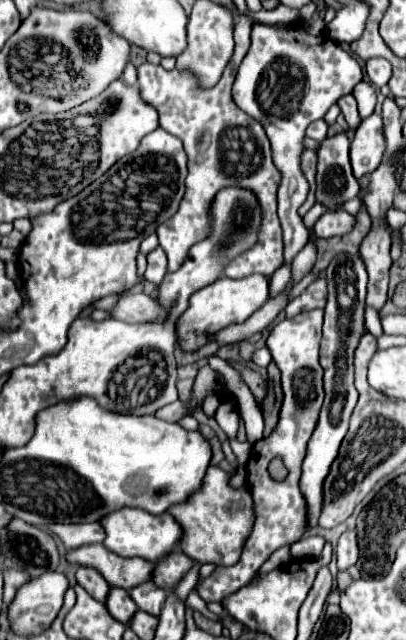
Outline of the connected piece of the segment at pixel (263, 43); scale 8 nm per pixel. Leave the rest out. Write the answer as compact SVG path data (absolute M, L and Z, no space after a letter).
M302 22L272 24L272 26L252 24L250 50L238 68L232 96L234 96L234 102L248 116L258 120L262 124L262 128L266 130L266 136L270 140L270 148L272 148L274 166L278 168L278 172L282 176L276 196L278 196L278 218L280 218L280 224L284 230L284 264L290 264L294 260L294 256L306 246L308 236L310 236L310 230L302 224L302 218L298 214L298 208L306 200L306 194L308 194L308 182L300 170L300 154L304 150L304 146L302 146L304 132L310 126L310 122L324 118L324 114L328 112L328 108L332 104L336 104L342 96L350 94L360 80L362 80L362 68L356 62L356 58L350 52L346 52L344 48L340 48L338 42L334 42L328 34L312 36L304 30Z

